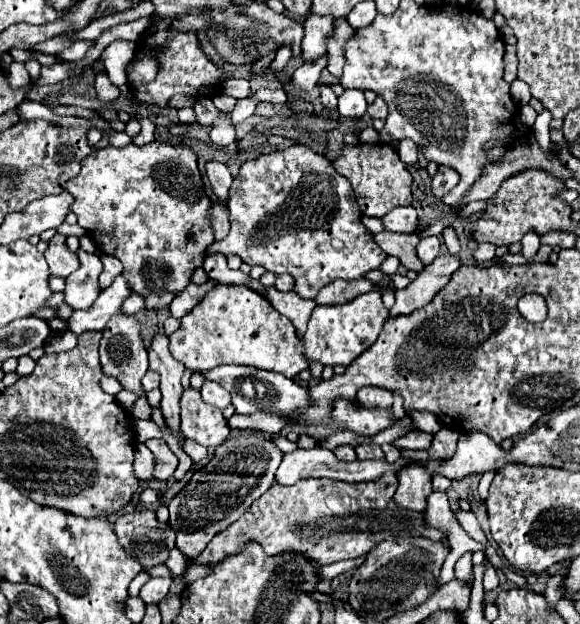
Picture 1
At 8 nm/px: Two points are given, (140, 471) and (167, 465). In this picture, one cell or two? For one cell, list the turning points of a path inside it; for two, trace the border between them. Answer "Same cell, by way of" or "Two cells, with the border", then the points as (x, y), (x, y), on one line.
Two cells, with the border (146, 444), (146, 447), (148, 447), (148, 449), (152, 451), (153, 456), (155, 458), (155, 465), (153, 468), (153, 474), (155, 475), (155, 478)

